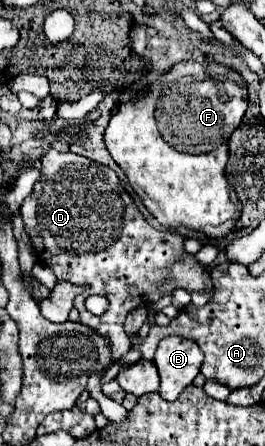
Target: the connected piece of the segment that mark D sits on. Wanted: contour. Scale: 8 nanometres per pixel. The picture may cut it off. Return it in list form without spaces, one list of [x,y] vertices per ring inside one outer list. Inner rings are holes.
[[[49,149],[49,151],[43,153],[43,157],[41,157],[41,169],[39,169],[39,171],[41,171],[41,177],[37,179],[39,183],[35,183],[31,195],[25,199],[25,203],[23,203],[23,207],[21,207],[21,217],[23,217],[23,223],[25,223],[25,231],[27,231],[29,239],[31,239],[31,245],[33,245],[33,249],[35,249],[37,257],[39,257],[41,261],[45,261],[47,265],[51,263],[49,267],[55,271],[57,279],[61,279],[61,281],[69,281],[69,283],[73,283],[73,285],[81,285],[81,287],[85,287],[85,291],[75,299],[75,307],[79,309],[81,323],[85,323],[85,325],[89,325],[91,329],[95,329],[97,333],[109,337],[109,341],[111,341],[111,349],[113,349],[113,355],[119,357],[119,355],[125,355],[125,353],[131,349],[131,341],[129,341],[129,337],[127,337],[125,331],[123,331],[125,317],[127,317],[127,313],[129,313],[131,309],[135,309],[135,307],[139,307],[139,305],[149,307],[149,305],[153,305],[153,303],[159,299],[161,293],[165,293],[165,291],[175,291],[175,289],[179,289],[179,287],[187,289],[189,293],[191,293],[191,291],[213,291],[211,275],[209,275],[207,267],[199,265],[199,263],[195,261],[193,255],[189,255],[189,253],[183,251],[183,237],[181,237],[179,233],[175,233],[175,231],[159,231],[159,229],[153,229],[153,227],[143,219],[143,215],[139,213],[137,205],[133,203],[133,199],[129,197],[129,193],[127,193],[127,191],[123,189],[123,185],[119,183],[119,177],[117,177],[115,171],[111,171],[109,167],[99,165],[99,163],[87,159],[87,157],[75,155],[75,153],[61,153],[61,151],[55,151],[55,149]],[[89,295],[103,295],[103,297],[109,299],[109,309],[107,309],[101,317],[95,317],[95,315],[91,315],[91,313],[85,309],[85,299],[87,299]]]

